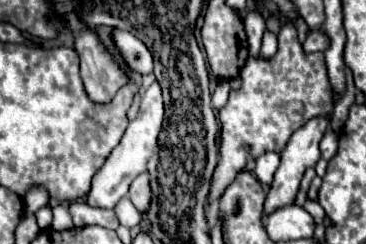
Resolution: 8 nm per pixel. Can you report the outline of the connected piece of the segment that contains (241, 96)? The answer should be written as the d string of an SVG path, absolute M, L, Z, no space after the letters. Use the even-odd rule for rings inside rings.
M287 21L279 31L279 49L273 57L249 57L241 69L241 87L231 89L227 105L219 109L221 143L219 161L211 179L207 207L223 195L249 159L267 151L281 153L289 137L313 117L331 117L335 95L331 93L323 53L305 53L297 37L297 27Z

